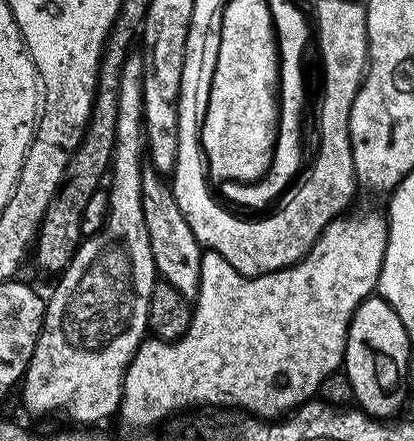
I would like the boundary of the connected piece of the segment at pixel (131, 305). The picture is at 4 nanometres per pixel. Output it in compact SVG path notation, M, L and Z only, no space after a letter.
M127 56L120 71L116 103L114 157L108 174L108 216L104 227L79 245L70 266L57 278L58 286L46 301L46 314L32 359L20 382L22 405L30 413L54 413L59 409L78 423L102 421L119 412L126 368L148 333L148 307L156 284L154 256L142 206L142 170L144 168L144 91L141 56Z

